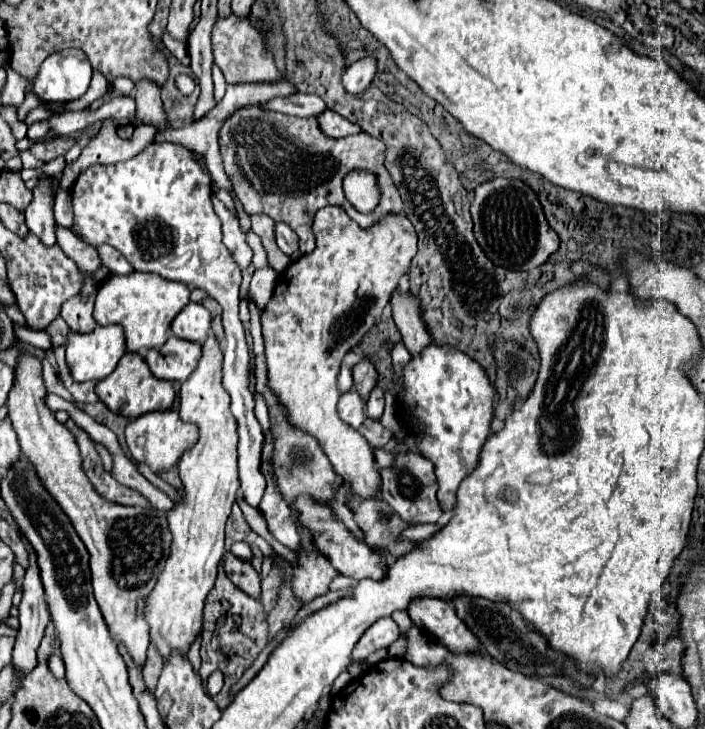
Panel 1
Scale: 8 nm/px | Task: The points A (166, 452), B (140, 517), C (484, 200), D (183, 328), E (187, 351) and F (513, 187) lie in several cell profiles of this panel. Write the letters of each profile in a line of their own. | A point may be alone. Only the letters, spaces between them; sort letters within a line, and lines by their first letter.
A
B
C F
D
E

